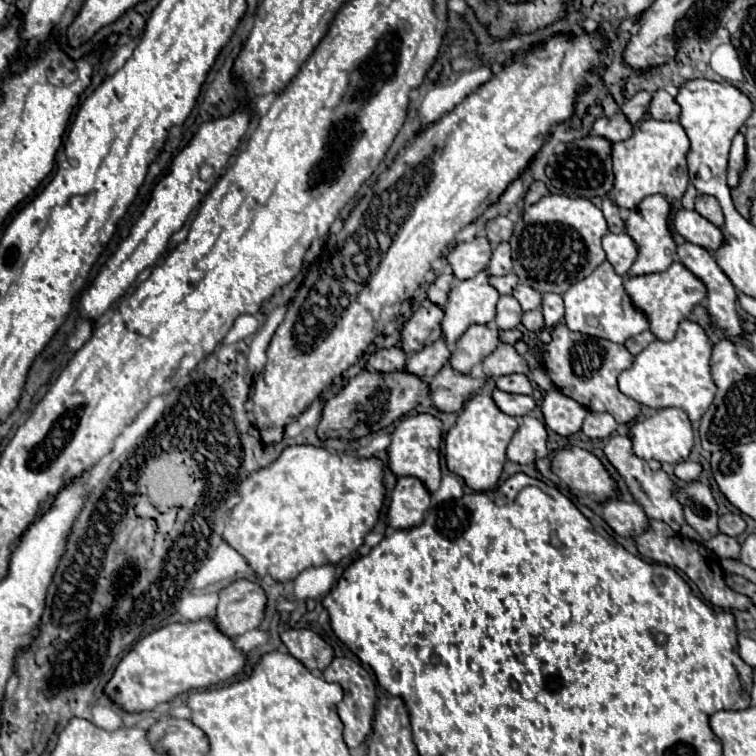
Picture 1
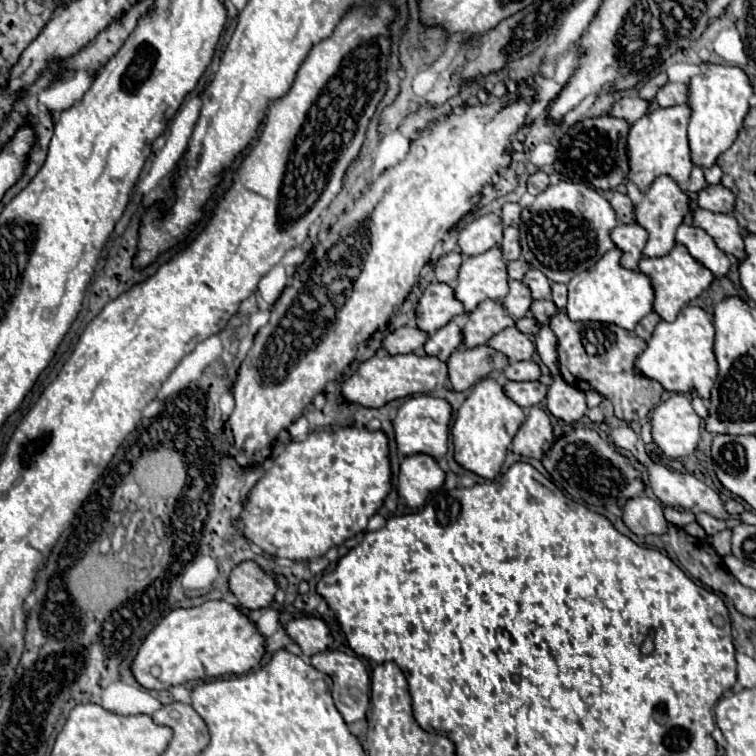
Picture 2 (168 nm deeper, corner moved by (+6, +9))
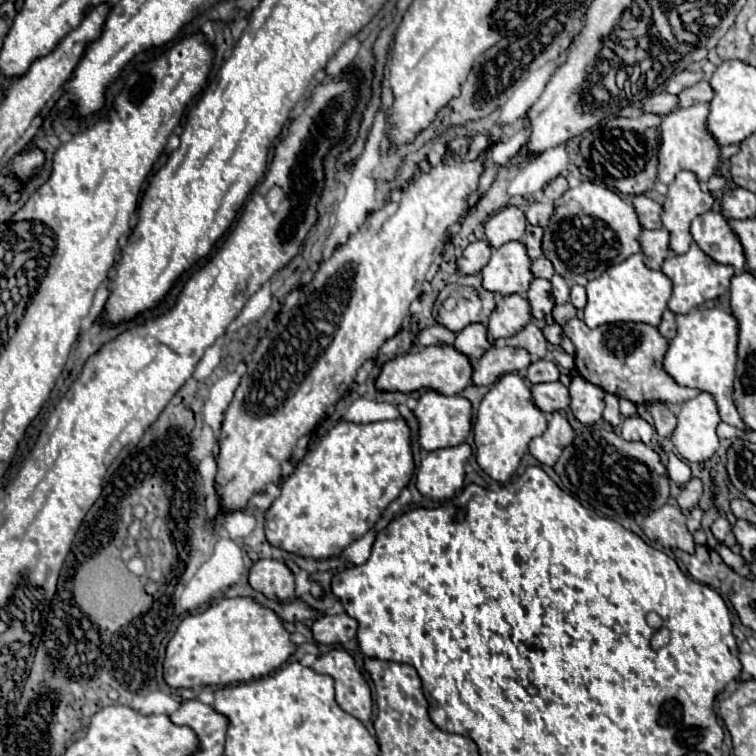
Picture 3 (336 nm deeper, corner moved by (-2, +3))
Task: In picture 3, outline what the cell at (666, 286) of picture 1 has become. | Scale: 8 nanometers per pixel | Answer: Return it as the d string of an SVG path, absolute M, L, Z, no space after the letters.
M692 242L690 250L686 254L680 254L680 256L670 256L664 260L664 266L662 266L662 272L672 280L674 284L674 292L672 292L672 298L668 300L668 308L674 312L674 314L686 314L690 308L696 308L700 306L702 302L706 300L714 300L718 296L722 296L728 288L730 288L730 280L734 276L734 268L732 266L726 266L726 264L720 264L720 262L714 262L708 254L704 254L700 250L700 246L696 242Z

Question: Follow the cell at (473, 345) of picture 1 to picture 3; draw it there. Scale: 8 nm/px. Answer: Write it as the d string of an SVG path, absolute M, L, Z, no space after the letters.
M510 294L506 298L500 298L496 304L496 310L488 320L490 342L518 334L530 320L532 320L530 304L526 302L524 296Z

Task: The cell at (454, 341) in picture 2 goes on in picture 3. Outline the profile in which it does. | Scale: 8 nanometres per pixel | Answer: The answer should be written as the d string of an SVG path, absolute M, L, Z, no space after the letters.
M484 324L466 326L466 330L460 330L456 334L456 342L454 342L454 348L470 356L470 360L472 358L478 360L490 346L492 342L488 340L488 330Z

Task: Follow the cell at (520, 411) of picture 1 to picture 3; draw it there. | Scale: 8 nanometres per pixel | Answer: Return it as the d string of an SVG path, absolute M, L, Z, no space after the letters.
M562 382L532 386L532 398L534 398L534 404L546 414L568 410L570 406L570 392L568 392L568 386L564 386Z

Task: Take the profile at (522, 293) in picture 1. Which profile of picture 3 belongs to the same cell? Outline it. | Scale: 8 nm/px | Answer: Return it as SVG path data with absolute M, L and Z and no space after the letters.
M554 274L550 282L552 282L552 296L556 298L556 304L566 304L570 300L570 284L560 274Z

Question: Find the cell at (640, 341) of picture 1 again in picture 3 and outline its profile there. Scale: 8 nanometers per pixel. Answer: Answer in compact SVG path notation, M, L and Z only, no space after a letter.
M666 310L666 312L664 312L658 330L660 330L660 334L666 336L668 340L674 338L674 334L676 334L676 314L674 314L672 310Z

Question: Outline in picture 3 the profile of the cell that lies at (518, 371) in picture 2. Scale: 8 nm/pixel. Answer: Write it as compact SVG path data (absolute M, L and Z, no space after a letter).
M536 360L530 364L528 372L526 372L526 378L532 382L532 384L540 384L540 382L556 382L560 376L558 372L558 366L556 362L552 360Z

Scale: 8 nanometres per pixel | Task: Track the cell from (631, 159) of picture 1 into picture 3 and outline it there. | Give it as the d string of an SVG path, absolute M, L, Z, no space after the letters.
M694 104L690 108L676 108L674 112L666 114L662 120L660 130L660 152L658 152L658 178L664 184L670 184L674 176L680 170L692 170L700 182L708 182L710 176L716 174L720 166L720 146L710 138L710 132L706 130L706 118L708 118L710 106L704 104Z

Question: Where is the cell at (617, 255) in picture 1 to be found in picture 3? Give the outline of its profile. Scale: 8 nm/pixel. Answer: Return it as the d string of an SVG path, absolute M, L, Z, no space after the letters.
M642 230L640 234L644 264L652 270L660 270L662 262L670 256L670 234L668 230Z

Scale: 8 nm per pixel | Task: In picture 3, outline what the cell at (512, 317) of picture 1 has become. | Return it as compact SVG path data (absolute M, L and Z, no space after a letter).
M534 278L534 282L530 284L530 290L526 292L526 298L532 306L532 316L536 320L548 316L556 304L550 294L550 282L544 278Z

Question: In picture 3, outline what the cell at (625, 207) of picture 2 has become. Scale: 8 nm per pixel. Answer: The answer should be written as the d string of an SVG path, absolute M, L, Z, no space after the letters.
M640 194L640 196L634 196L632 204L636 206L636 212L638 212L638 218L640 218L642 228L646 228L646 230L662 228L662 220L660 220L662 206L656 200Z

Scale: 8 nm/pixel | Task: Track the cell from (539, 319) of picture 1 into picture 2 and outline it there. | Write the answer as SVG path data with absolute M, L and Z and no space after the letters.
M534 300L530 306L530 314L538 320L538 324L548 324L548 320L556 314L556 306L552 300Z

